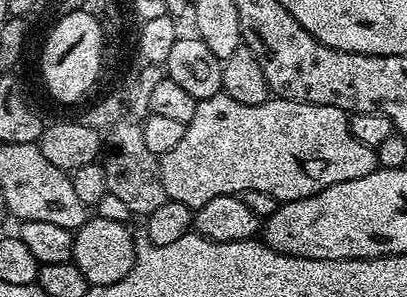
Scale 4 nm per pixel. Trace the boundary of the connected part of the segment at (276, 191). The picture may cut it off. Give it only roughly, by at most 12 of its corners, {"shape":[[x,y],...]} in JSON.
{"shape":[[198,101],[161,155],[195,211],[245,190],[295,202],[380,166],[346,111]]}

